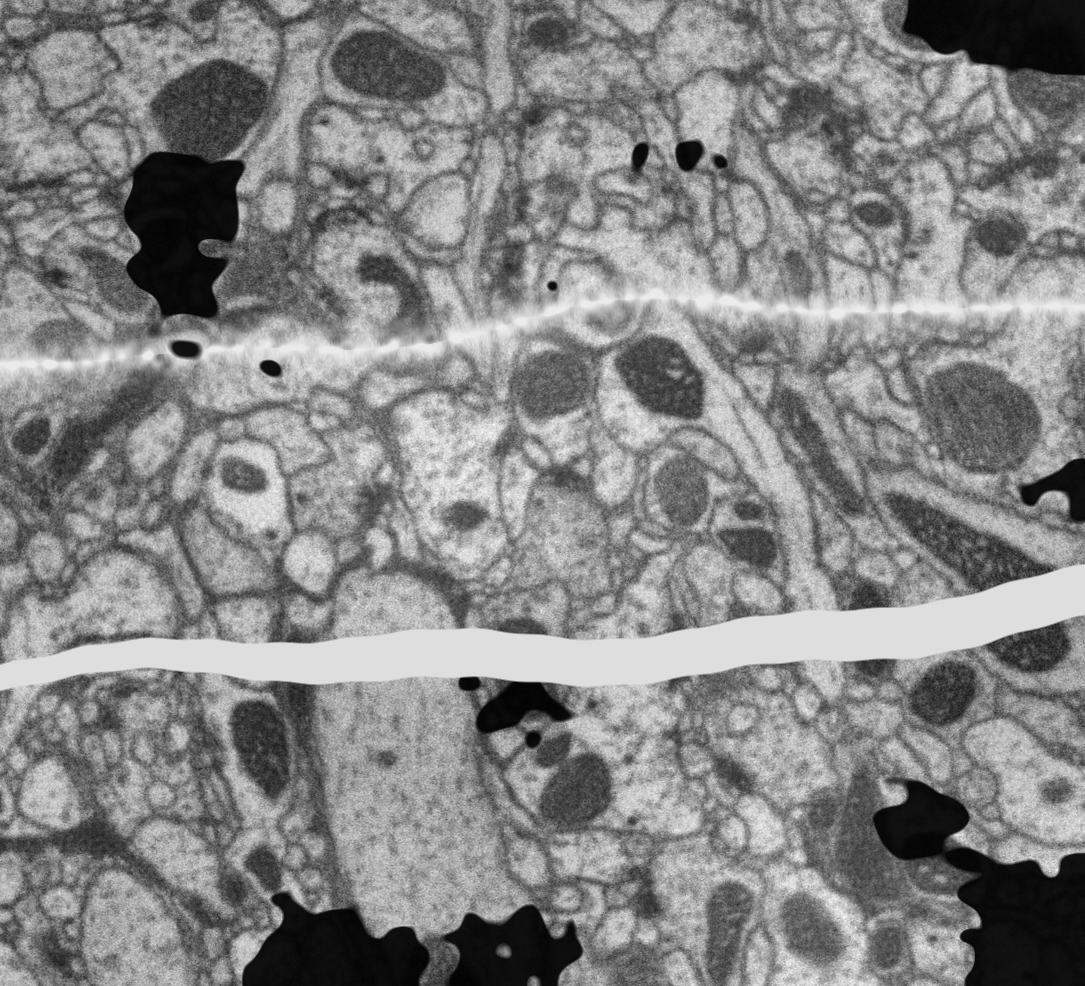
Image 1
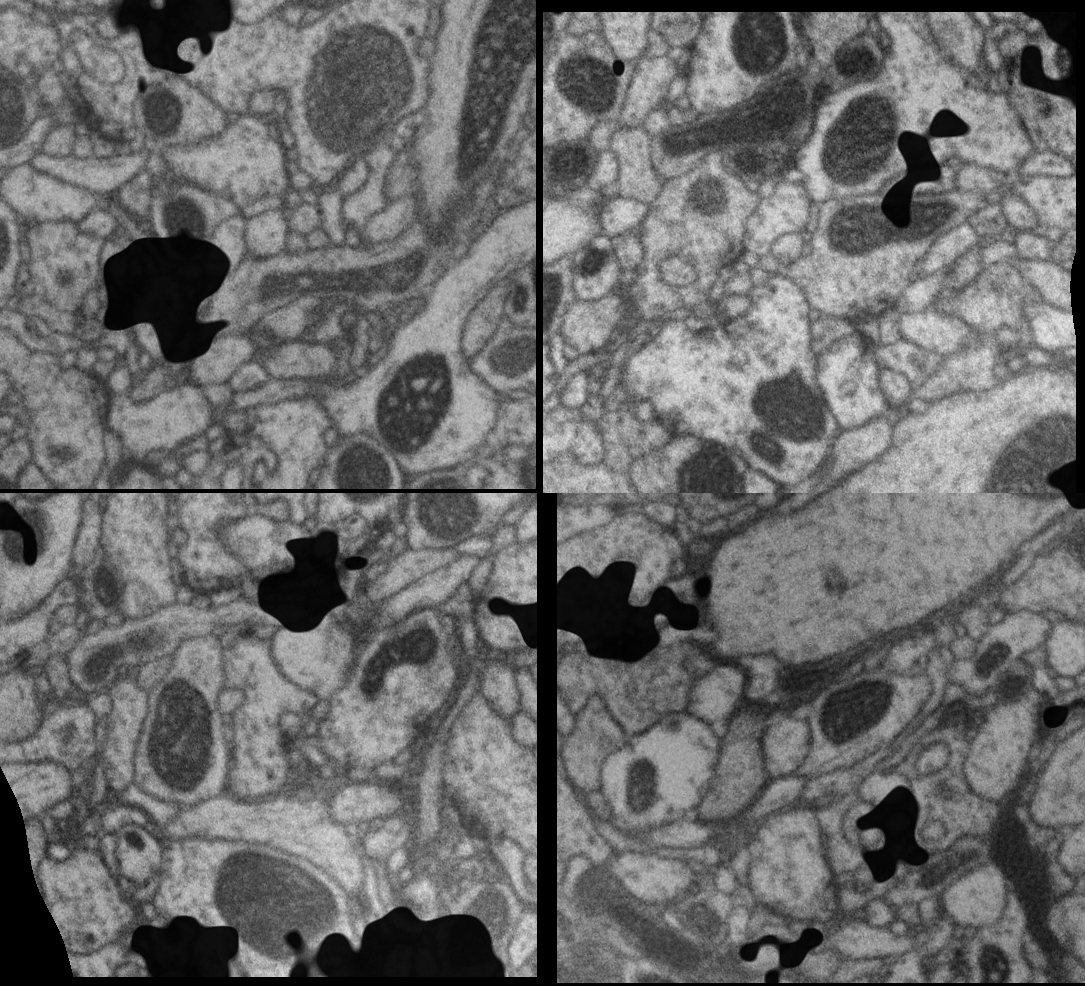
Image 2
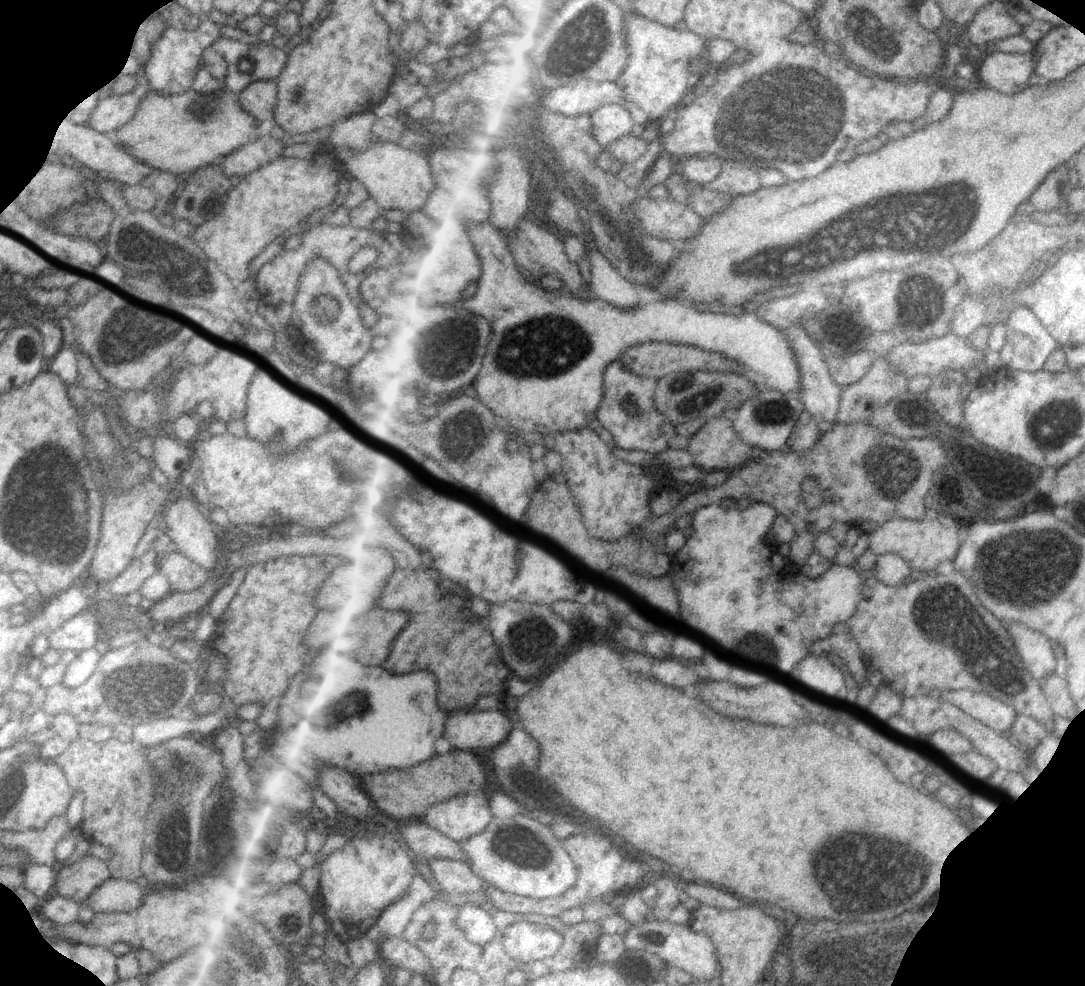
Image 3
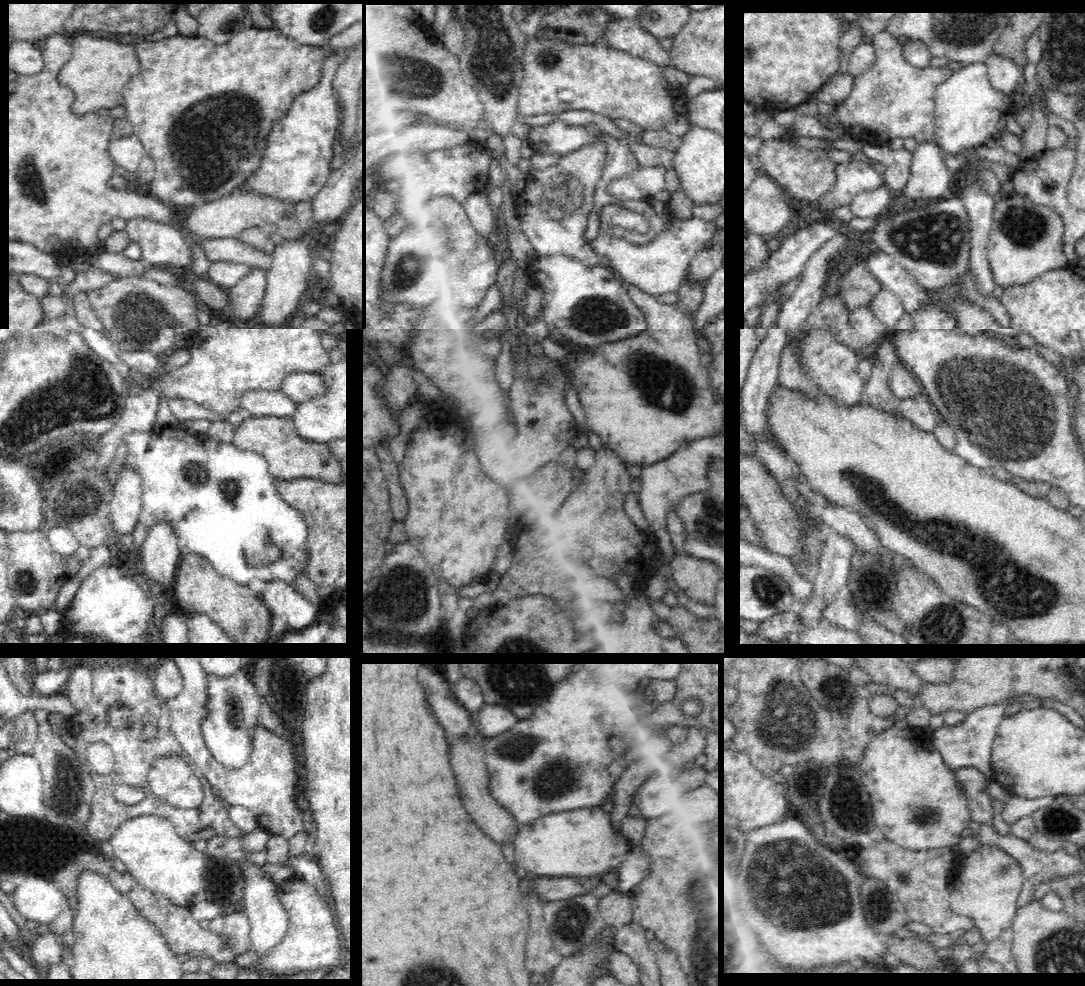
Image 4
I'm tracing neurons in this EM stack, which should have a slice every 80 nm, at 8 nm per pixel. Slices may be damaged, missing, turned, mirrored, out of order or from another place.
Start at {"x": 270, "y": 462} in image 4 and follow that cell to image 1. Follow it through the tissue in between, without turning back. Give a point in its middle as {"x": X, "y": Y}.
{"x": 288, "y": 432}

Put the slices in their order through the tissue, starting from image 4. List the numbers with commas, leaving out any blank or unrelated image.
4, 3, 2, 1

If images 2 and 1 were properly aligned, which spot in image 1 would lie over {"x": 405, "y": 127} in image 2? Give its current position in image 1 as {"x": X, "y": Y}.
{"x": 931, "y": 448}

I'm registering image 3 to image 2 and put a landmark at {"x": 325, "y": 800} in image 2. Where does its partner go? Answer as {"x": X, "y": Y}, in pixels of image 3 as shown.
{"x": 165, "y": 487}

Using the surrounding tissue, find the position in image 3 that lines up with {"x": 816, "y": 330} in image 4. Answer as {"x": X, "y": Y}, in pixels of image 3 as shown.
{"x": 606, "y": 203}

